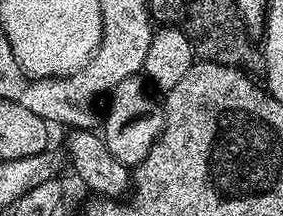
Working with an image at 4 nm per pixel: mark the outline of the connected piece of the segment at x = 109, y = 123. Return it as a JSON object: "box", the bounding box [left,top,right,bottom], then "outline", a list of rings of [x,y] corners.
{"box":[100,74,166,169],"outline":[[[141,74],[120,81],[120,85],[116,85],[113,91],[109,92],[110,108],[107,111],[105,108],[100,134],[102,140],[108,145],[112,157],[116,157],[116,161],[120,161],[125,167],[133,169],[148,157],[148,153],[166,124],[163,104],[159,96],[157,99],[153,93],[155,94]]]}

